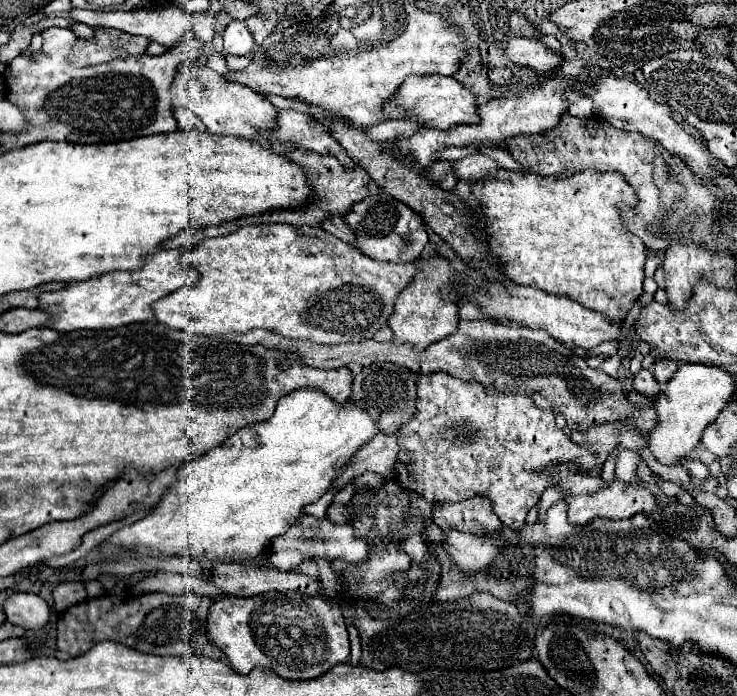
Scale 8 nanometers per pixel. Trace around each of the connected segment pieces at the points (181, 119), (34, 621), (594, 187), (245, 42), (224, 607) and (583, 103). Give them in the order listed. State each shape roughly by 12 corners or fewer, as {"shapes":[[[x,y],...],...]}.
{"shapes":[[[173,109],[181,131],[205,131],[205,125],[192,112]],[[13,593],[3,611],[9,623],[39,629],[47,603],[33,593]],[[617,171],[471,185],[513,283],[625,319],[647,251]],[[243,21],[223,33],[223,51],[247,55],[255,45]],[[221,597],[207,635],[241,675],[315,679],[343,663],[339,603]],[[577,95],[569,97],[567,111],[575,117],[595,115],[589,97]]]}

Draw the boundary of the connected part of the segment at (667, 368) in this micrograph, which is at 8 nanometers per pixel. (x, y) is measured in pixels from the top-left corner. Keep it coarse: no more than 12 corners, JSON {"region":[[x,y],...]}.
{"region":[[667,357],[651,365],[661,385],[673,377],[679,363]]}

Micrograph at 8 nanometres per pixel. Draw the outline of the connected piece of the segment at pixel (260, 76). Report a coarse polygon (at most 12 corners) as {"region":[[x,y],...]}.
{"region":[[401,3],[405,27],[345,11],[343,49],[305,67],[261,55],[225,79],[355,127],[401,119],[405,77],[453,75],[459,27]]}

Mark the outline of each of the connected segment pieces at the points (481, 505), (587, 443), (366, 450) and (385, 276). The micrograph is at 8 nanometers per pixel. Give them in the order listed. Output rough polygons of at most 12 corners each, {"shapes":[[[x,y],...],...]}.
{"shapes":[[[487,497],[441,503],[439,529],[479,537],[503,529]],[[619,423],[593,425],[589,431],[573,431],[575,443],[595,455],[595,469],[601,475],[605,459],[619,447]],[[375,435],[331,483],[341,489],[363,473],[393,477],[395,435]],[[247,225],[151,305],[195,335],[317,345],[387,325],[415,263],[321,227]]]}

